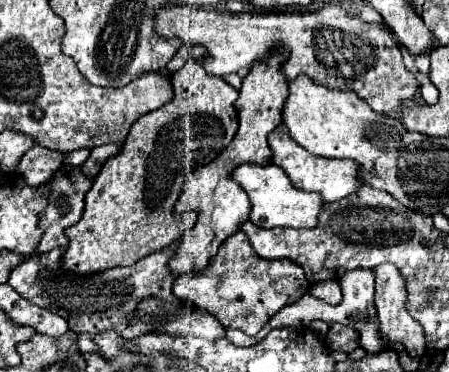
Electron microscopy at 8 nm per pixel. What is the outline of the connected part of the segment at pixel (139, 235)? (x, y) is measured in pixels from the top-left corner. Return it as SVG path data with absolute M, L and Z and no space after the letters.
M200 46L190 50L188 62L178 72L172 74L174 100L138 118L128 138L124 140L120 152L108 158L108 162L102 166L98 178L94 180L90 192L86 194L86 208L82 220L66 230L70 244L66 248L66 256L62 264L68 270L78 274L92 274L114 266L134 264L140 258L156 250L168 248L170 244L180 240L184 234L182 226L186 226L186 230L192 228L194 222L188 222L184 216L178 216L174 212L174 206L182 194L182 186L188 174L192 174L204 164L210 164L232 142L238 130L238 114L234 110L234 100L238 98L238 90L232 88L222 78L204 72L202 66L204 58L206 58L206 50L202 50Z

